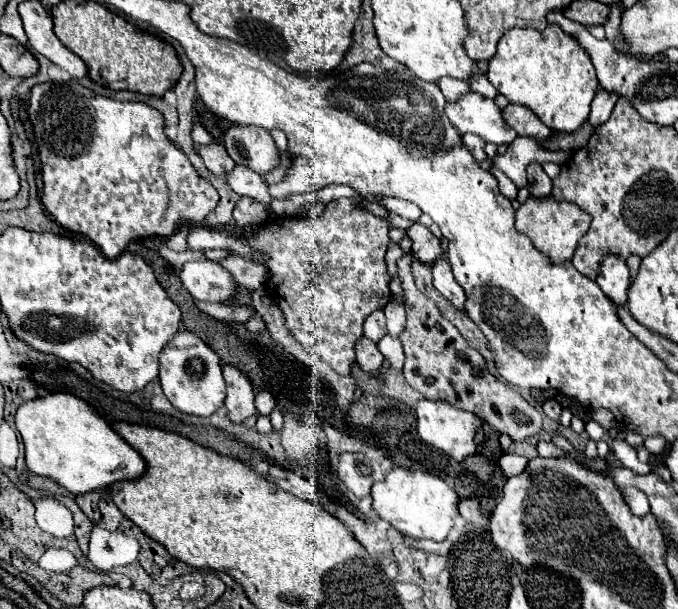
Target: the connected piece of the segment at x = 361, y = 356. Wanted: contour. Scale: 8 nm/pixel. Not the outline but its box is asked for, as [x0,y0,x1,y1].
[356,338,384,374]

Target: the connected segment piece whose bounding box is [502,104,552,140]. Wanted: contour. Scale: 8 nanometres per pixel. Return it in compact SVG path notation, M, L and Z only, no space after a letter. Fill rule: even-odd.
M508 104L502 110L502 118L508 126L512 126L518 132L518 136L532 136L536 140L544 140L552 134L552 130L544 126L538 120L538 116L530 112L530 108L524 108L522 104Z

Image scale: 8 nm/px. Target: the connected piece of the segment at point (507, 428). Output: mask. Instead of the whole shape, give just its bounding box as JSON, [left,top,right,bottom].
[398,254,542,440]

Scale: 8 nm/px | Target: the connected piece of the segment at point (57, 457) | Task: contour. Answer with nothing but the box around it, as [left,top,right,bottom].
[16,392,144,494]

